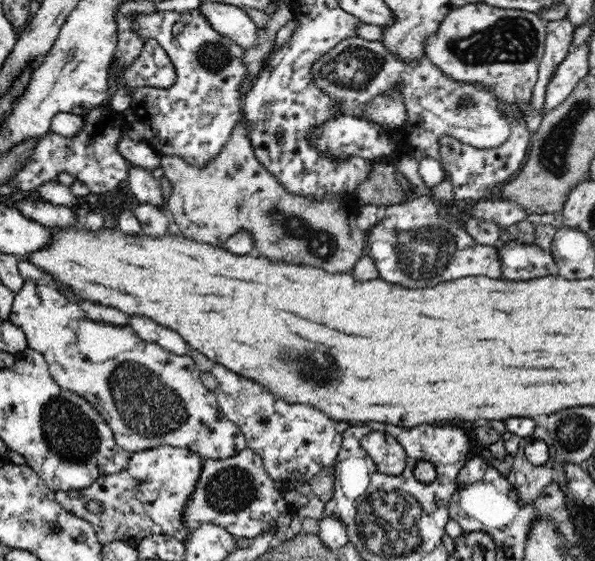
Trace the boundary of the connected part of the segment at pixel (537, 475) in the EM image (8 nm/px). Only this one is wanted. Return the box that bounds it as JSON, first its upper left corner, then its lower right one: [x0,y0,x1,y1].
[509,443,557,504]

